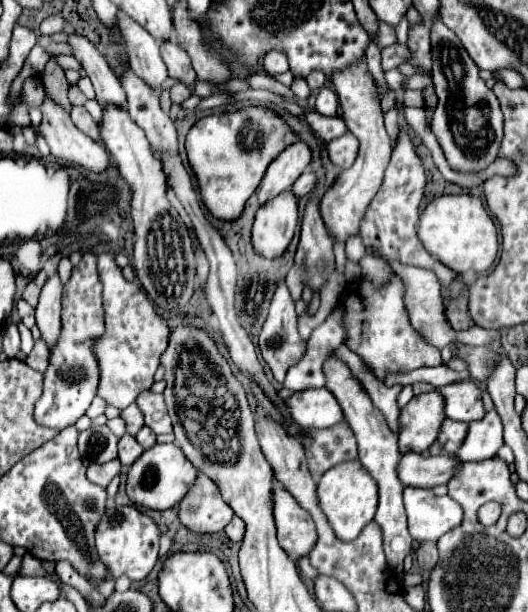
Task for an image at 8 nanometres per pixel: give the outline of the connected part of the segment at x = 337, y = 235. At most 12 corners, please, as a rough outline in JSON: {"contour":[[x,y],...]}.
{"contour":[[367,63],[333,75],[355,163],[321,195],[333,241],[361,233],[391,159]]}

